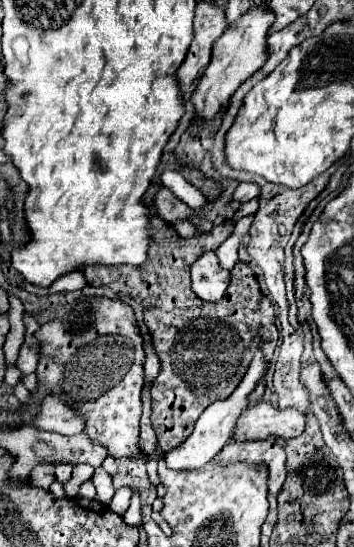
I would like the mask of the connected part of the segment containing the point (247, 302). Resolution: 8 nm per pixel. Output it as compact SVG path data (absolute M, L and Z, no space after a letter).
M150 215L152 241L146 263L136 267L138 271L132 267L124 267L122 271L120 267L112 273L116 293L128 295L144 307L144 323L150 329L154 349L162 363L162 371L152 387L150 419L152 429L156 431L158 449L164 453L178 447L192 433L198 415L210 403L230 397L230 393L238 387L238 381L246 375L254 349L270 361L278 341L274 307L270 299L262 295L254 271L246 263L236 261L230 287L216 303L202 301L190 287L190 263L200 257L202 251L214 249L228 239L234 226L227 219L210 233L184 239L170 223Z

